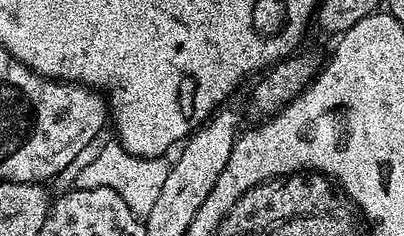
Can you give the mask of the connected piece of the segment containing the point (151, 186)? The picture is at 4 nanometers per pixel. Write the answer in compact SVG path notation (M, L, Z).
M112 139L109 145L102 146L92 158L90 157L75 170L75 173L77 172L75 188L106 187L110 191L118 191L118 195L122 195L122 200L125 201L126 207L130 207L130 211L134 211L141 219L147 217L148 212L154 208L158 195L162 192L162 183L166 183L169 162L164 157L134 155L122 148L119 140L116 139Z

